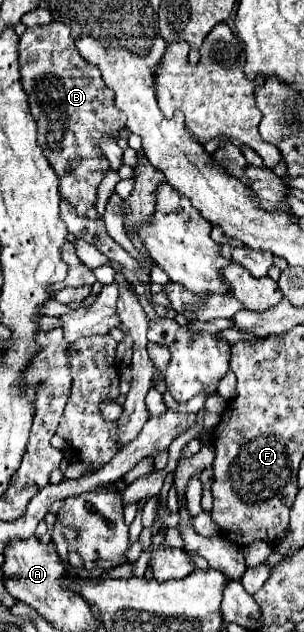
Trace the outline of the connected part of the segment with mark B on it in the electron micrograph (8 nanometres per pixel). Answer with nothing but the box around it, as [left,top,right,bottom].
[19,22,125,216]

